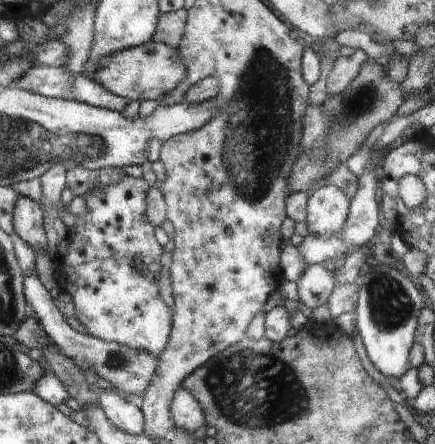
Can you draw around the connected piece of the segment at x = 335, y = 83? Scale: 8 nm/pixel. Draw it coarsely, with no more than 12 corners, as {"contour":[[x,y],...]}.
{"contour":[[360,48],[338,56],[327,76],[328,94],[356,80],[368,60]]}

